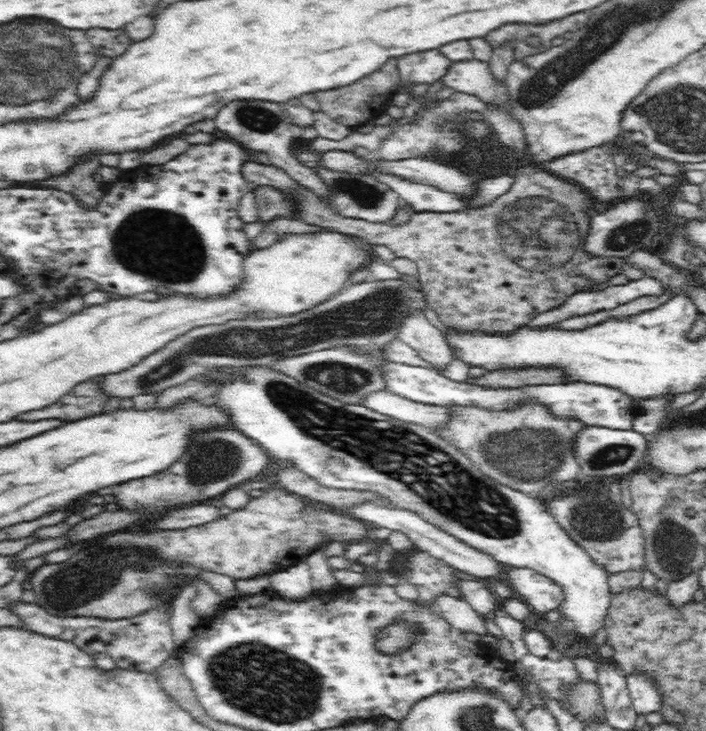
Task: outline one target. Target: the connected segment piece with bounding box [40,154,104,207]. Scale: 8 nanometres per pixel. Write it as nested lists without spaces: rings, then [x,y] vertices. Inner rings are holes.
[[[102,154],[84,156],[78,162],[74,162],[68,172],[64,172],[60,176],[54,176],[54,178],[46,178],[40,184],[44,188],[68,190],[70,193],[78,195],[78,198],[86,204],[86,207],[93,207],[104,194],[100,183],[92,178],[96,168],[100,166],[100,156]]]

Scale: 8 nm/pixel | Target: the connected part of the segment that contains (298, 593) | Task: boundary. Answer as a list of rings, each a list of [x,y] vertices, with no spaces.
[[[304,561],[300,564],[291,566],[286,571],[280,573],[272,573],[269,575],[270,590],[284,598],[304,598],[309,596],[314,590],[314,583],[312,583],[312,573],[310,572],[310,565]]]

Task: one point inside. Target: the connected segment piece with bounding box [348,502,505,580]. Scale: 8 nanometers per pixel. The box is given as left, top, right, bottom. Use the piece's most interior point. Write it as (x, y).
(441, 546)

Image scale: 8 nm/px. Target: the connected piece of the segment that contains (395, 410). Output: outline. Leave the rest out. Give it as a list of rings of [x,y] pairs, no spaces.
[[[388,389],[374,392],[364,401],[366,401],[364,406],[369,409],[412,424],[426,426],[431,430],[434,426],[442,426],[447,418],[445,406],[418,404],[408,398],[402,398]]]

